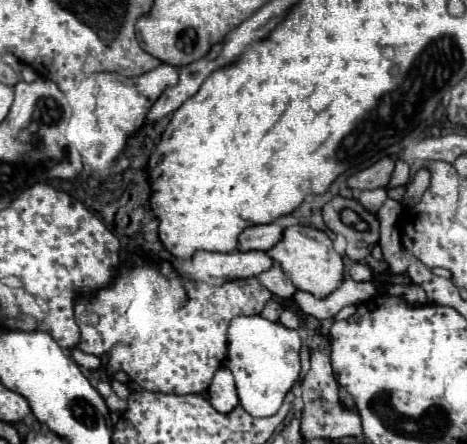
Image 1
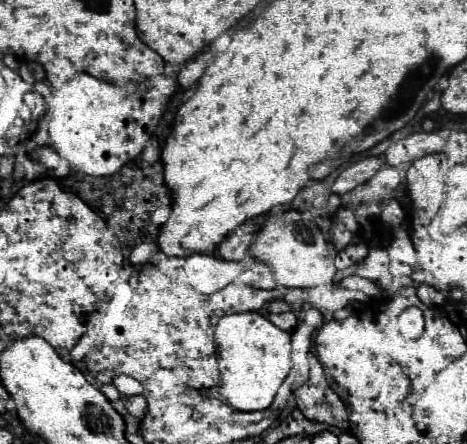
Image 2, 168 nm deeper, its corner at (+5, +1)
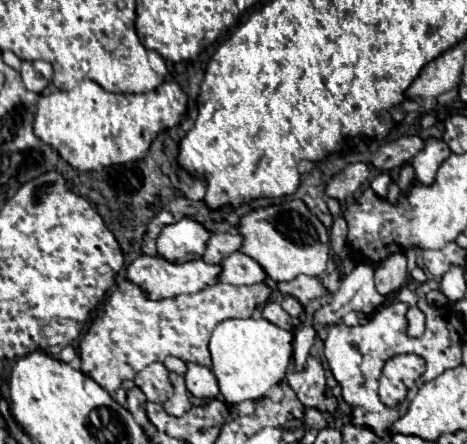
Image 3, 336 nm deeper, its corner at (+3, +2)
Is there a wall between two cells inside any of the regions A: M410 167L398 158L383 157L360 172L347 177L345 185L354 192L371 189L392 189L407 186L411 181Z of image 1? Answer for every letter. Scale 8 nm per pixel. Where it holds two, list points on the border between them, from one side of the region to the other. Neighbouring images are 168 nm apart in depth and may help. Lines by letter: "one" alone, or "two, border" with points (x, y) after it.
A: two, border (396, 158), (392, 173), (387, 188)

